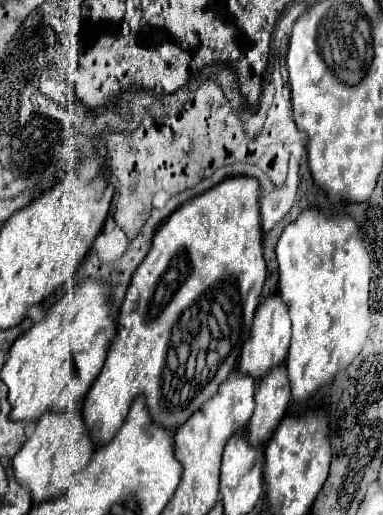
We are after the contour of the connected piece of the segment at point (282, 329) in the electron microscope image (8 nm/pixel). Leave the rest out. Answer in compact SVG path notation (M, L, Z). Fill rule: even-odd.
M274 293L268 299L264 299L258 305L258 309L256 309L250 337L242 345L242 353L240 353L240 363L238 363L240 373L252 375L256 379L264 377L274 365L282 365L286 361L288 345L290 345L290 315L288 315L288 305L286 305L286 301L278 293Z

